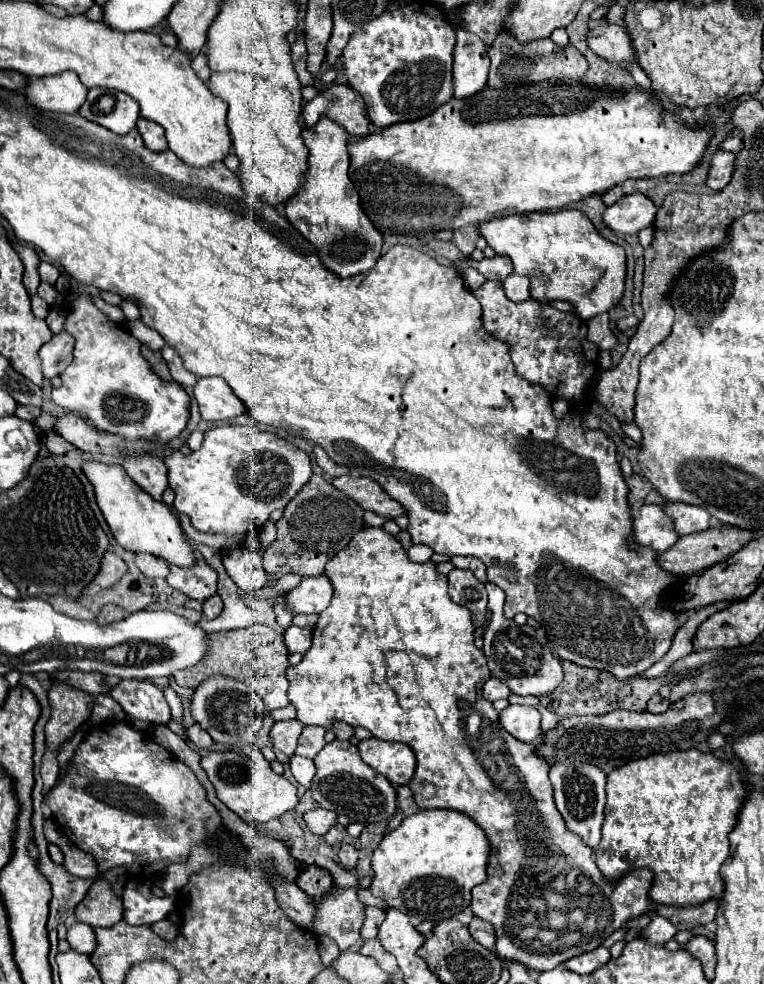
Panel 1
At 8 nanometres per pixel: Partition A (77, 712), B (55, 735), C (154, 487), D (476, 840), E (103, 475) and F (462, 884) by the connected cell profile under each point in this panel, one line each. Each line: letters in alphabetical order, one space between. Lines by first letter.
A B
C
D F
E

